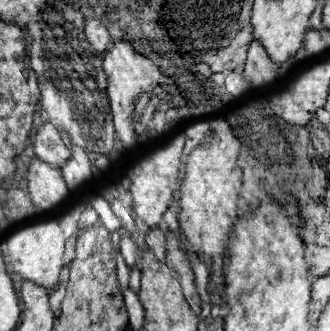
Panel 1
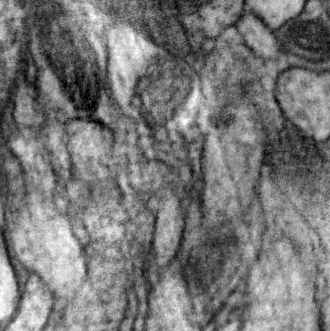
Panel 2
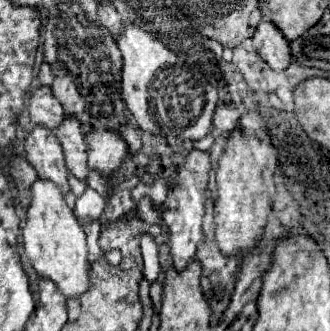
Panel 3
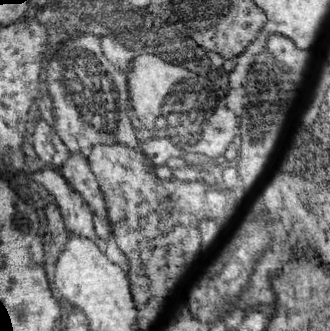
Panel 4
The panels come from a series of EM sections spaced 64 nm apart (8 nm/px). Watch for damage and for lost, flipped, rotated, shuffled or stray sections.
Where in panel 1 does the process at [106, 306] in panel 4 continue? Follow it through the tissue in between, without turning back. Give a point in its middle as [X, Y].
[37, 248]

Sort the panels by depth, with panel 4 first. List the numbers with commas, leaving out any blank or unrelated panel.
4, 2, 3, 1

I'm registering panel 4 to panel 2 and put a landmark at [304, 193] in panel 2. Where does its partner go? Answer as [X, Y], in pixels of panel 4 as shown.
[302, 179]

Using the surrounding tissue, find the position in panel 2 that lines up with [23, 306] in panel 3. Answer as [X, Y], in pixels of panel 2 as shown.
[9, 296]

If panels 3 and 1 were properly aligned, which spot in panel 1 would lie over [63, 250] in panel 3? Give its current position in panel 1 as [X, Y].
[47, 254]

